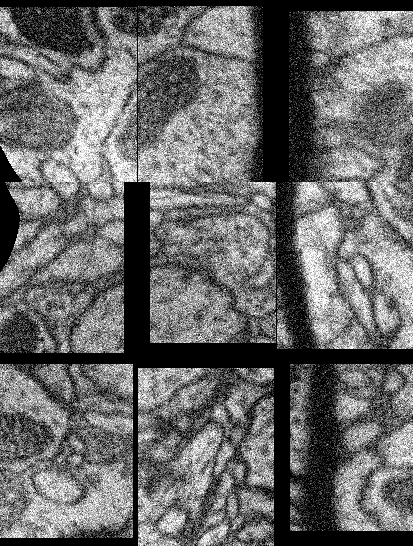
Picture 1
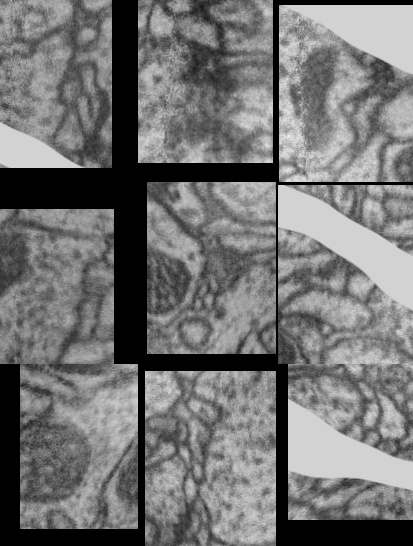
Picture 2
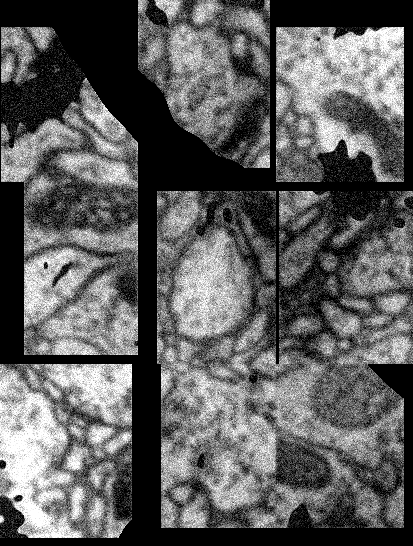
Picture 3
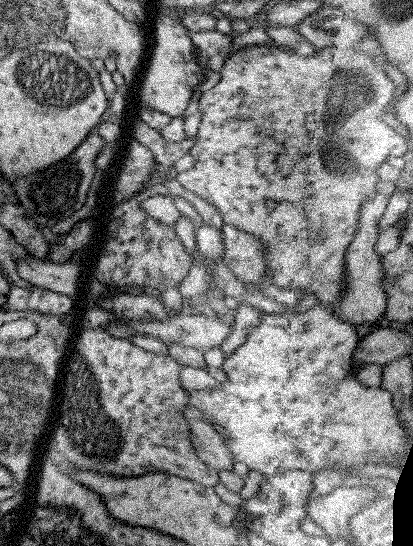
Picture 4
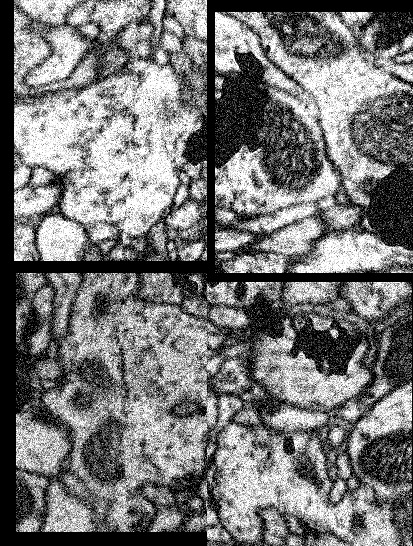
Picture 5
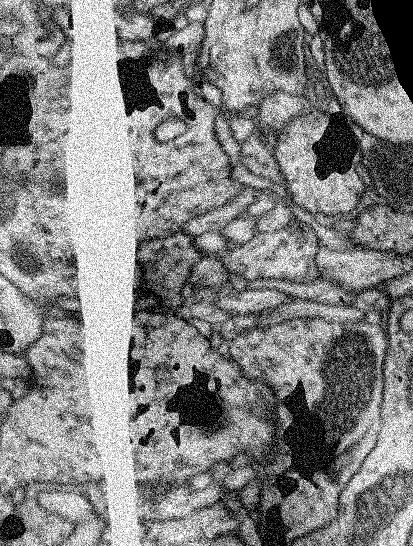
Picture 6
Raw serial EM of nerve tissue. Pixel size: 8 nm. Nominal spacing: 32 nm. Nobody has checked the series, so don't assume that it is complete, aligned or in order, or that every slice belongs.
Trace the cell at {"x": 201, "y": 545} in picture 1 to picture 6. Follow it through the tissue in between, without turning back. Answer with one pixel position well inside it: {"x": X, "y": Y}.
{"x": 197, "y": 12}

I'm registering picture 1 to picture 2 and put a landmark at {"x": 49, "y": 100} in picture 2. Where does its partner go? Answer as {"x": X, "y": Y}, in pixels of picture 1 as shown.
{"x": 324, "y": 295}

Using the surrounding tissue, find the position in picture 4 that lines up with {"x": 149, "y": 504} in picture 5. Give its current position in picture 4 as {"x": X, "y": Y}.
{"x": 307, "y": 35}

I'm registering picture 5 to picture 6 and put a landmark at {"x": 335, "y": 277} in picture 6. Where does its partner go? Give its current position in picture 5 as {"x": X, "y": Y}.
{"x": 303, "y": 251}

